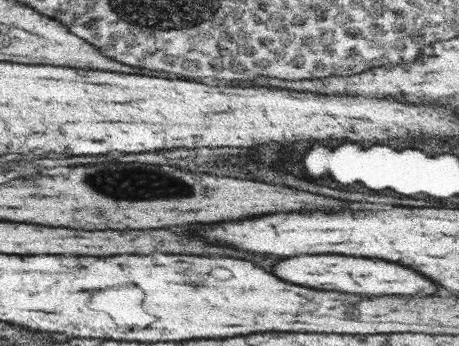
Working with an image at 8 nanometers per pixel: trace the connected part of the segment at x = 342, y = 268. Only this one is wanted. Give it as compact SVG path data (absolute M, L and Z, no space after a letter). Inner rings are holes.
M316 254L316 256L296 256L296 258L284 258L276 262L270 272L290 284L316 288L316 290L334 290L344 294L368 294L368 296L380 296L380 294L406 294L412 296L416 292L432 294L436 292L434 282L422 278L420 274L414 274L408 268L402 268L392 262L382 260L370 260L370 258L350 258L340 254Z

